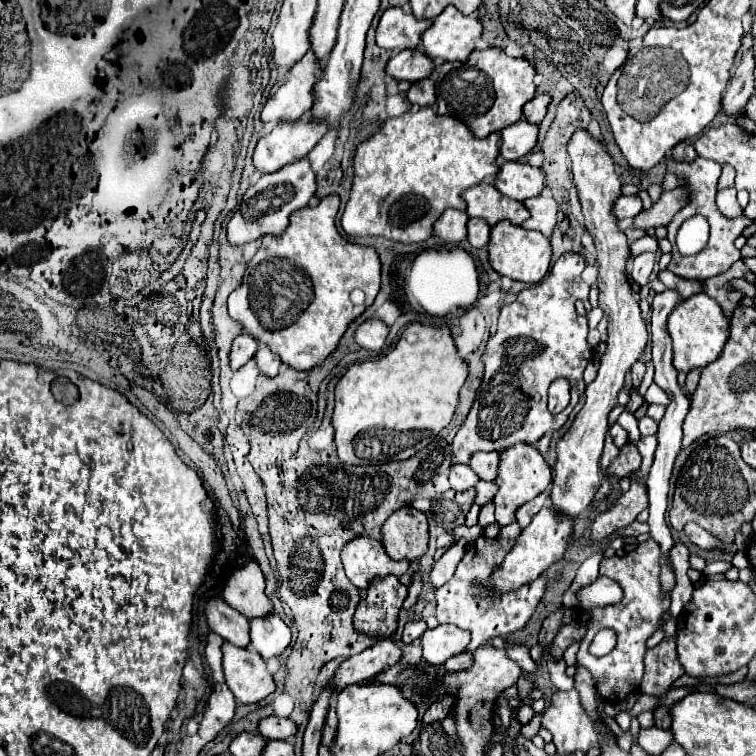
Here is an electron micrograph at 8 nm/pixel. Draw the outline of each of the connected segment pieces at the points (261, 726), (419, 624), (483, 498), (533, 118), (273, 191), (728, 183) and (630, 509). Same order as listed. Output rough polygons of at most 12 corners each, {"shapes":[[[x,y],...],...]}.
{"shapes":[[[266,717],[258,733],[266,739],[288,739],[296,723],[280,717]],[[408,621],[402,641],[412,643],[428,627],[424,621]],[[478,481],[476,505],[488,503],[496,495],[496,485]],[[536,95],[524,105],[524,119],[540,125],[550,97]],[[308,159],[262,175],[226,225],[230,245],[282,235],[308,205]],[[724,165],[718,189],[734,187],[736,173],[732,166]],[[632,477],[616,505],[594,519],[592,539],[630,525],[648,507],[646,487]]]}

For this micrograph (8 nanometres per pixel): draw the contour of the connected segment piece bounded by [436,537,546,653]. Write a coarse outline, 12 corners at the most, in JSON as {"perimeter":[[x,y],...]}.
{"perimeter":[[478,537],[448,583],[436,619],[470,631],[466,653],[522,629],[546,575],[490,599],[488,575],[514,539]]}

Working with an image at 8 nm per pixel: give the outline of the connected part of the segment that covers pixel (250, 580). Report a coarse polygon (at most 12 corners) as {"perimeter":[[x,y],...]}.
{"perimeter":[[256,559],[230,573],[222,597],[244,617],[272,613]]}

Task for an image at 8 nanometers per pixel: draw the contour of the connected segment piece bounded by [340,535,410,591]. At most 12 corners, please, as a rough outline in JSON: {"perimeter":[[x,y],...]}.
{"perimeter":[[364,535],[344,543],[348,579],[362,591],[378,575],[402,577],[410,561],[388,557]]}

